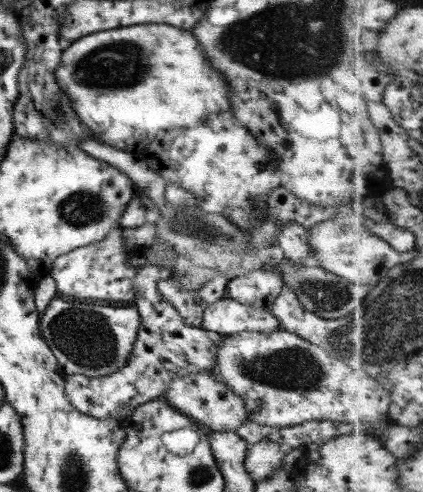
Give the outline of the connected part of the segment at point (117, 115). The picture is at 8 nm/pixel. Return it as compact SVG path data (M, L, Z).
M143 23L96 31L65 45L54 78L93 138L124 153L137 154L138 149L152 140L157 132L192 126L203 120L203 115L209 119L207 115L213 117L215 113L227 111L227 85L205 63L200 45L195 41L189 30L175 29L167 24Z

